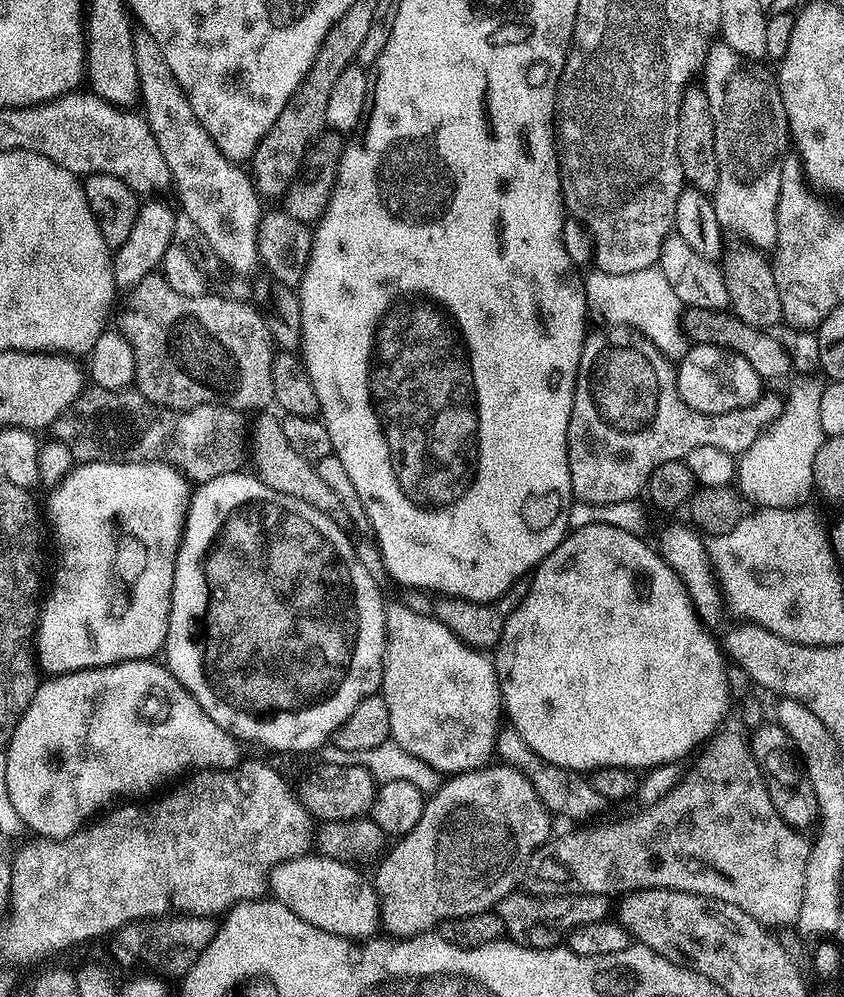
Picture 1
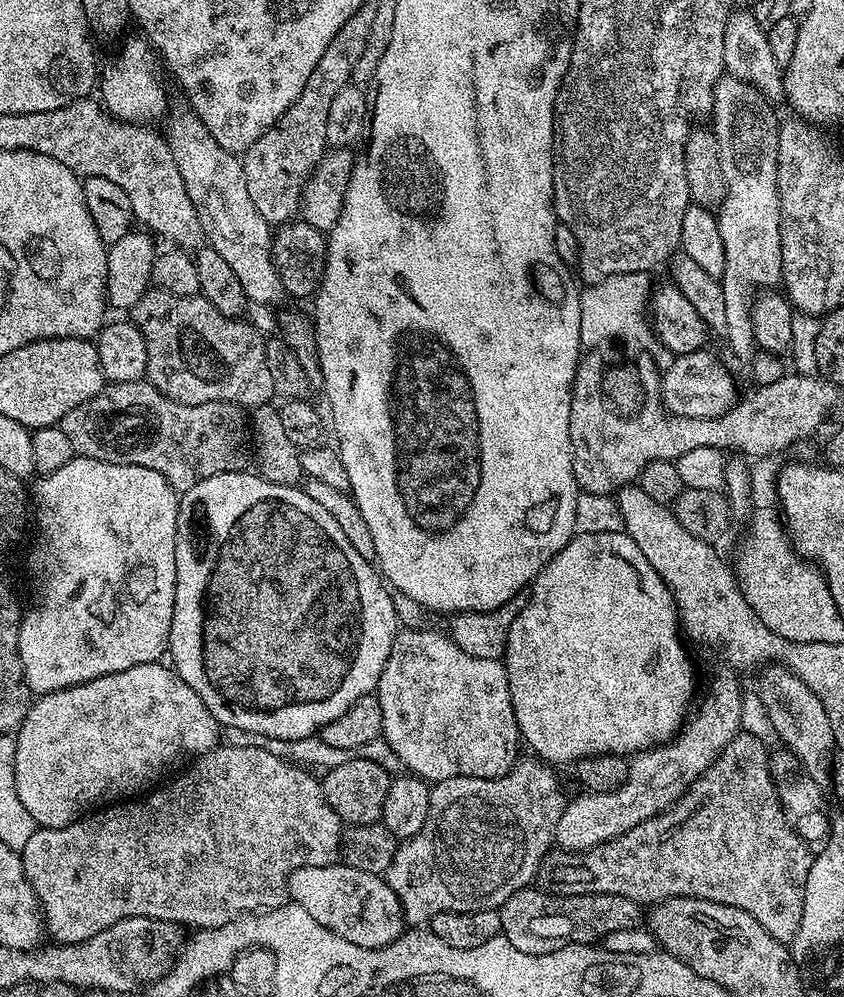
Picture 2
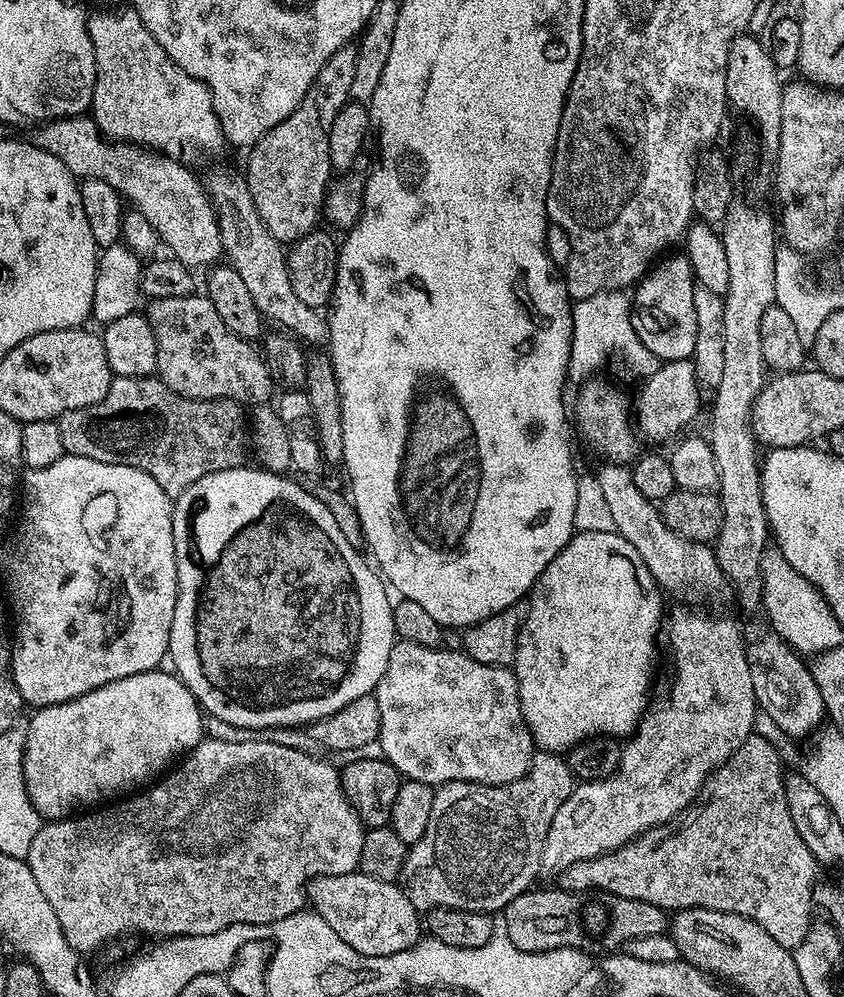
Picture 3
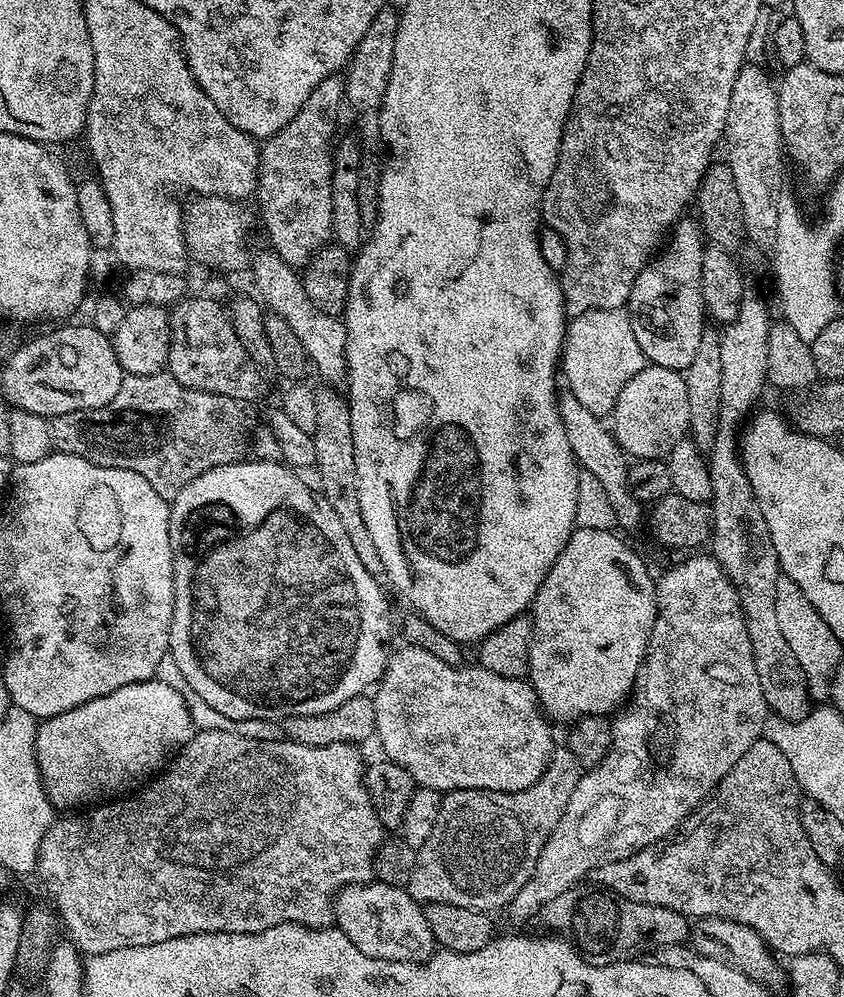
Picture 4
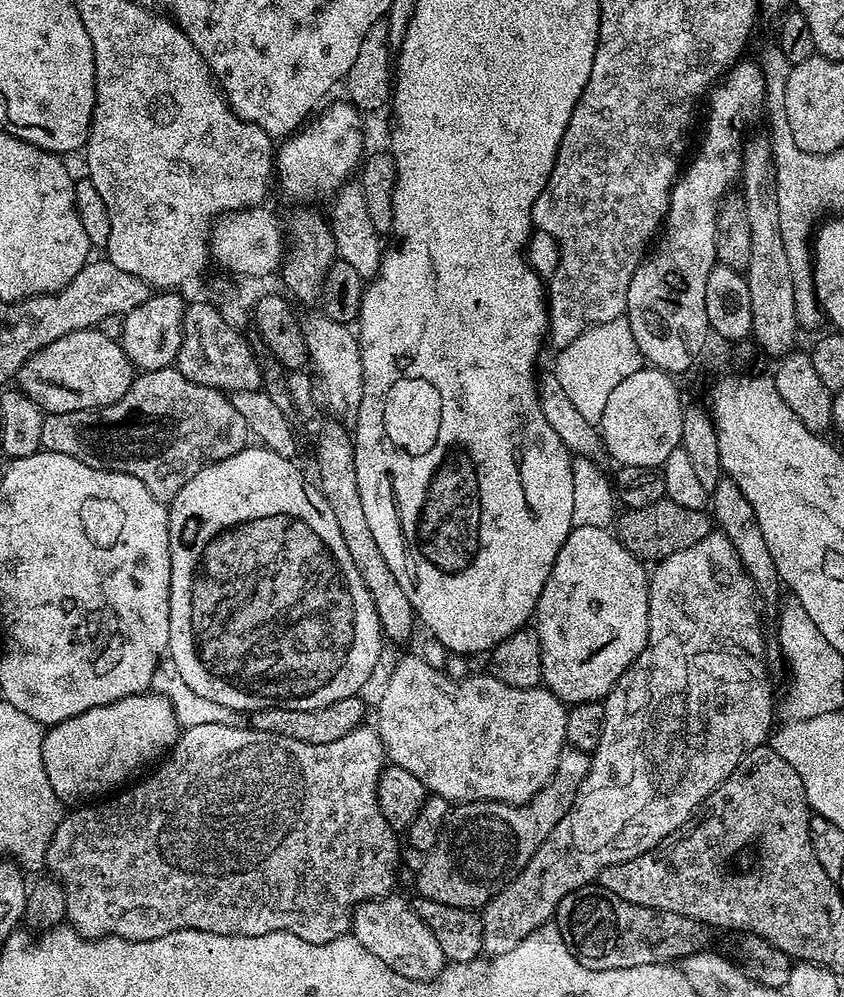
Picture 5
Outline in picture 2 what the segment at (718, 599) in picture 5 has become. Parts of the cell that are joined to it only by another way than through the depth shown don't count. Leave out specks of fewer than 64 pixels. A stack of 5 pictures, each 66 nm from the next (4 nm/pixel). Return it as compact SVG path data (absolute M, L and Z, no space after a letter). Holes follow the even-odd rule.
M735 671L720 672L708 684L708 689L699 697L694 711L685 720L683 728L676 733L674 739L667 744L657 744L643 752L635 753L631 757L628 765L628 777L622 786L618 786L612 792L590 792L585 791L584 796L577 800L569 799L564 806L562 818L558 818L556 823L555 843L561 849L570 852L582 852L585 848L593 848L607 840L618 838L626 834L638 822L642 822L651 816L657 816L660 812L665 812L671 804L675 804L684 791L693 784L695 780L716 761L718 754L741 731L740 719L742 718L742 698L744 692L740 688L740 680Z

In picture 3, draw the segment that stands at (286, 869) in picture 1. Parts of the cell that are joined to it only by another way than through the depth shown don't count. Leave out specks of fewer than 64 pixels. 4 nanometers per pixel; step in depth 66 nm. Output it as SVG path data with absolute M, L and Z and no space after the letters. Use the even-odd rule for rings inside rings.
M361 870L337 876L319 876L306 889L311 907L342 942L367 957L386 957L412 948L422 938L422 918L396 882L380 880Z

